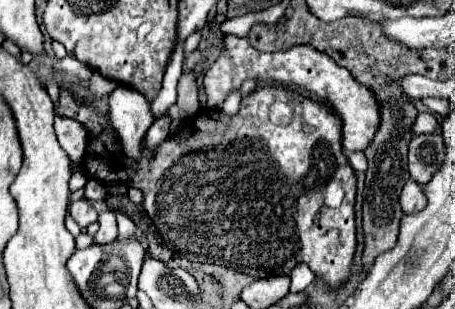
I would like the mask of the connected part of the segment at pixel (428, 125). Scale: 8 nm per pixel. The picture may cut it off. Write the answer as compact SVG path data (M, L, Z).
M420 113L412 131L414 133L434 133L434 129L438 126L435 116L431 113Z

